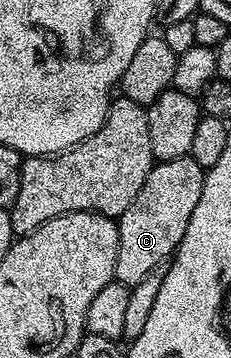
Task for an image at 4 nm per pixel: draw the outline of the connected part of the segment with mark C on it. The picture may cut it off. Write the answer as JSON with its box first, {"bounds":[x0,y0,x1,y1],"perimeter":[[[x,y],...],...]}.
{"bounds":[114,156,205,286],"perimeter":[[[181,156],[171,160],[160,160],[150,169],[148,178],[144,178],[144,186],[140,186],[140,194],[132,198],[132,206],[117,217],[118,249],[116,250],[116,270],[114,280],[117,283],[132,286],[144,278],[144,274],[152,274],[156,266],[166,264],[174,255],[184,238],[184,230],[188,230],[188,218],[192,218],[192,210],[196,210],[196,202],[200,202],[200,190],[204,190],[205,171],[191,156]]]}

